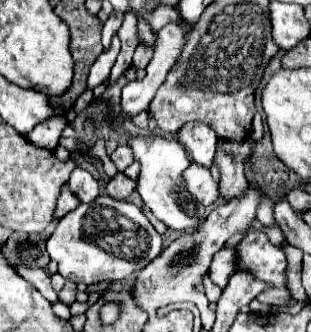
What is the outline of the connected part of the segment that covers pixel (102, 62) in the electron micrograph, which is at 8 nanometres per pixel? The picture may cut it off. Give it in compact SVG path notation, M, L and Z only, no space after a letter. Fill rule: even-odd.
M114 33L110 49L104 51L104 53L96 59L96 63L89 69L88 87L90 87L90 89L94 89L95 86L103 84L110 76L111 68L114 65L114 61L116 61L116 57L118 57L118 53L120 53L120 39L118 39L118 35Z

